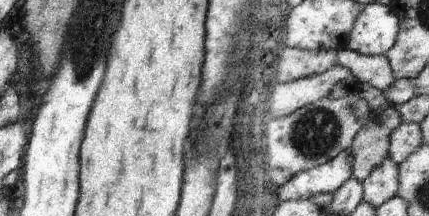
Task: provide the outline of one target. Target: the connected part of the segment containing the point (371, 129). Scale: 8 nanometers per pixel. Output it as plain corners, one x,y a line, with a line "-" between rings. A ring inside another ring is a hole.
396,107
374,113
356,134
352,145
352,177
362,183
389,156
389,139
402,124

